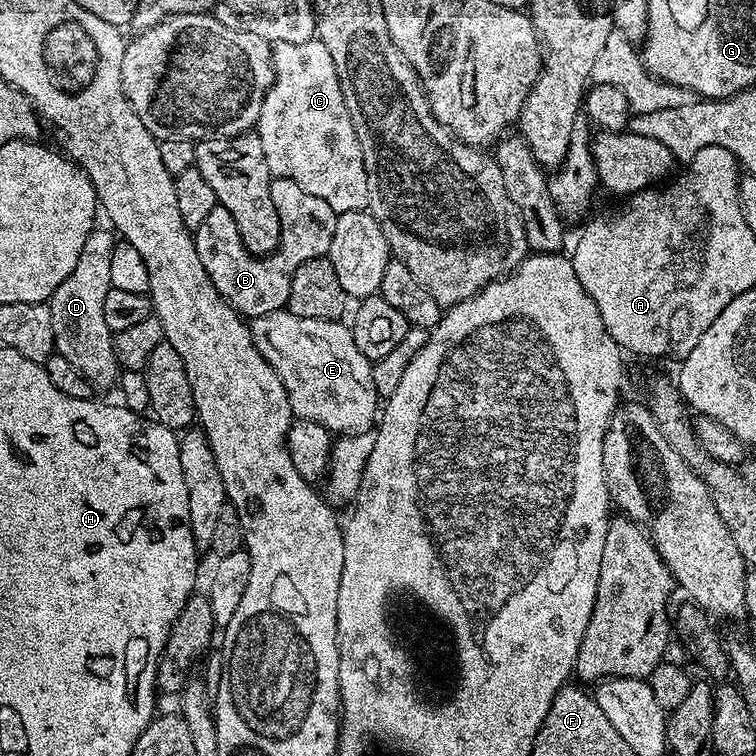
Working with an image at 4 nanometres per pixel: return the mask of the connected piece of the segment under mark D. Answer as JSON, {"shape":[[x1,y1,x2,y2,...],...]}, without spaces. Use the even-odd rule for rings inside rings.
{"shape":[[93,227,86,243,82,245,82,254,78,254,74,270,66,274,66,282,62,282,62,286,54,290,52,299,47,301,54,318,55,355,66,358,66,362,70,362,93,389,108,388,111,384,113,387,118,380,118,365,112,345,114,334,110,326,106,326,102,311,106,294,113,288,110,282,110,261,118,240,111,227,103,227]]}

